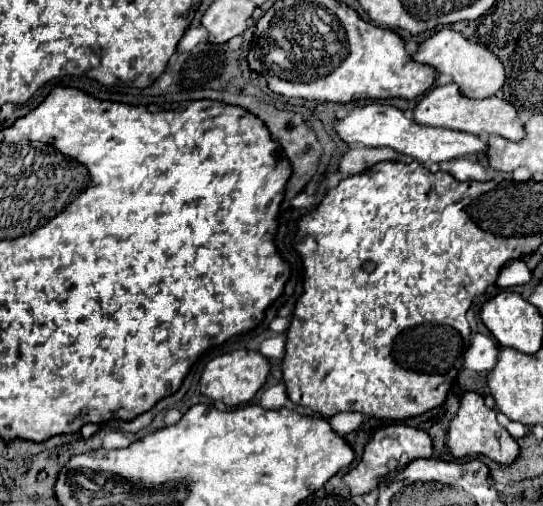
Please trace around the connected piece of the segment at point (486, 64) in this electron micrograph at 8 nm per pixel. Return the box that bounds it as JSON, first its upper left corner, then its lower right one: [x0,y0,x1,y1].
[415,28,505,98]

